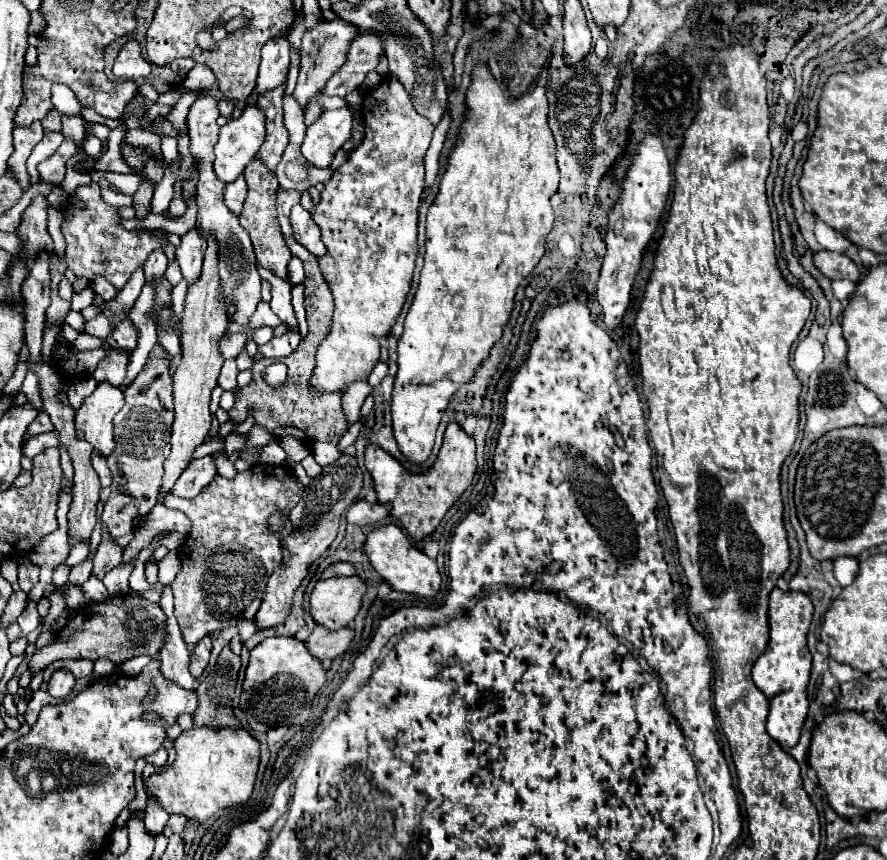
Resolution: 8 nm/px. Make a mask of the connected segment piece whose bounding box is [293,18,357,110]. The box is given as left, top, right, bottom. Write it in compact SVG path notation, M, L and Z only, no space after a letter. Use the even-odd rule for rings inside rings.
M341 18L331 20L331 22L323 20L315 30L305 32L303 44L301 44L299 80L297 80L297 88L295 88L295 94L293 94L295 100L301 104L301 110L305 110L305 106L311 102L311 98L315 98L325 88L329 78L345 64L349 44L353 42L355 36L357 36L357 26L353 26L351 22L345 22Z

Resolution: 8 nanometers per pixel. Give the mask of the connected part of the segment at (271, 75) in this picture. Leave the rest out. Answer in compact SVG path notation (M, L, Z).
M289 32L269 40L261 52L261 68L257 78L257 92L277 88L289 70Z

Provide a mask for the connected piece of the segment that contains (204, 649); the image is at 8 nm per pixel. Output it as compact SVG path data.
M203 636L199 640L199 644L195 646L193 654L191 654L191 666L189 666L189 670L191 670L191 674L195 678L199 678L203 674L207 662L209 662L209 652L211 652L211 636Z

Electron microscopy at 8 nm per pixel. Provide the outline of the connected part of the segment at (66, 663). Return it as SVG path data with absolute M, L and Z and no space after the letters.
M81 658L77 660L72 659L63 659L50 664L43 673L43 680L50 680L51 674L54 670L60 668L67 668L67 670L71 670L77 678L81 678L81 676L89 676L89 674L93 674L93 660Z

